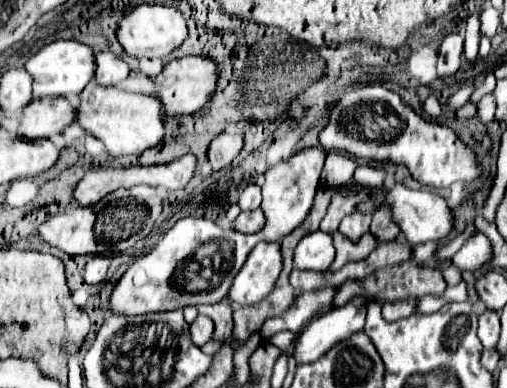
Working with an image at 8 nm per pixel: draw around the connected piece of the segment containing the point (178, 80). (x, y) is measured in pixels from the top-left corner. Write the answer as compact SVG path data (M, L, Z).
M200 56L176 58L162 68L162 72L154 78L154 84L160 88L160 92L156 92L154 96L162 102L162 108L168 116L192 114L208 102L208 96L212 94L216 84L216 66L210 58L200 58Z

